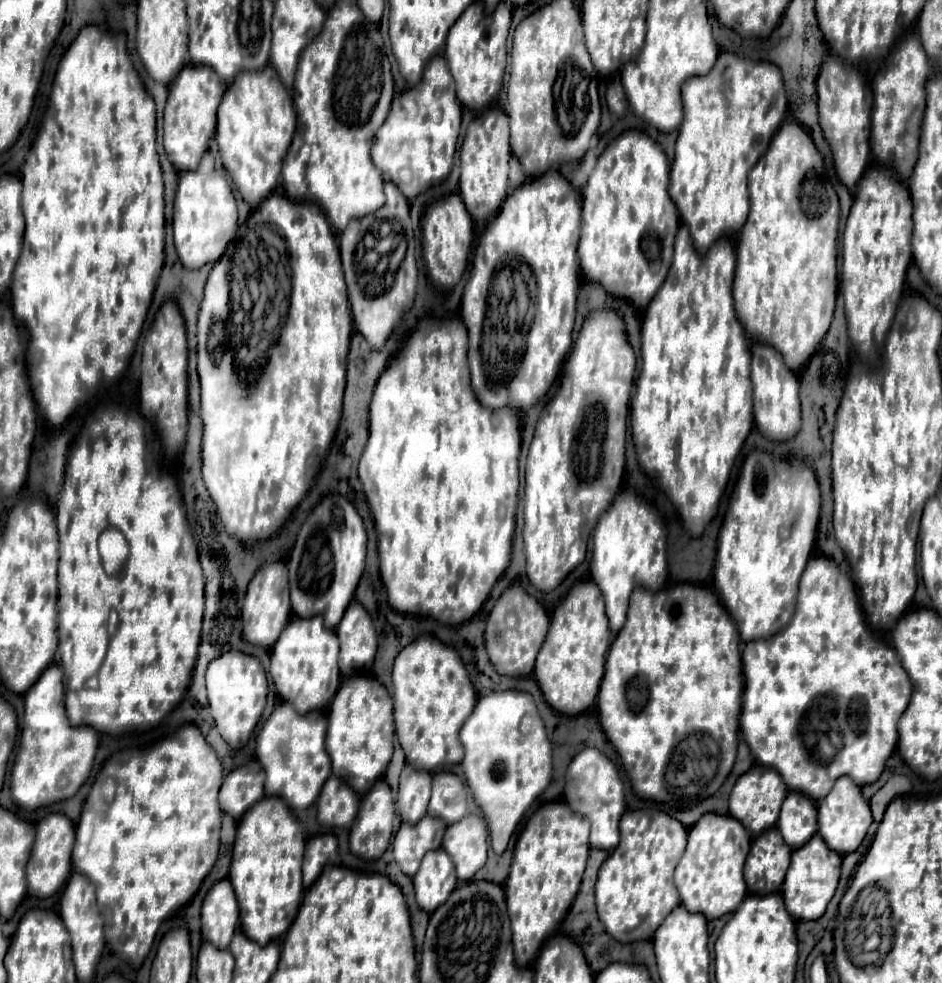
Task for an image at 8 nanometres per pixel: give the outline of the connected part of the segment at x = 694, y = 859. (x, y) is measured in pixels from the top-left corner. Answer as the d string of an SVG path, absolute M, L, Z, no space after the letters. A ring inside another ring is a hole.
M703 815L689 829L687 849L675 869L675 887L681 903L689 913L701 913L705 919L719 919L745 899L747 885L743 879L743 865L751 847L751 833L729 815Z

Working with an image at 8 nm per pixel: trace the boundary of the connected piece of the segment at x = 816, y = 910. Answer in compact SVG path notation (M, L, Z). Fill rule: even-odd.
M819 835L807 843L807 847L801 847L799 851L791 853L791 865L783 883L783 901L787 903L787 913L795 921L817 921L823 917L831 897L835 895L837 883L841 875L841 855L831 851Z

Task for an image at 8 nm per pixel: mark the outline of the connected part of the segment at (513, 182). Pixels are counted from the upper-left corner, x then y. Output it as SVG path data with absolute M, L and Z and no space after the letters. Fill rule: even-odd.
M513 157L509 165L511 165L511 171L509 171L509 189L515 189L515 187L523 185L523 183L525 183L529 177L523 173L521 163L517 161L517 157Z

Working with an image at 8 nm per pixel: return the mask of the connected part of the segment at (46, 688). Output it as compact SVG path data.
M53 665L25 693L25 725L15 757L17 761L11 771L11 795L19 809L35 811L69 799L91 773L97 751L97 731L91 727L69 725L63 707L63 691L63 669Z

